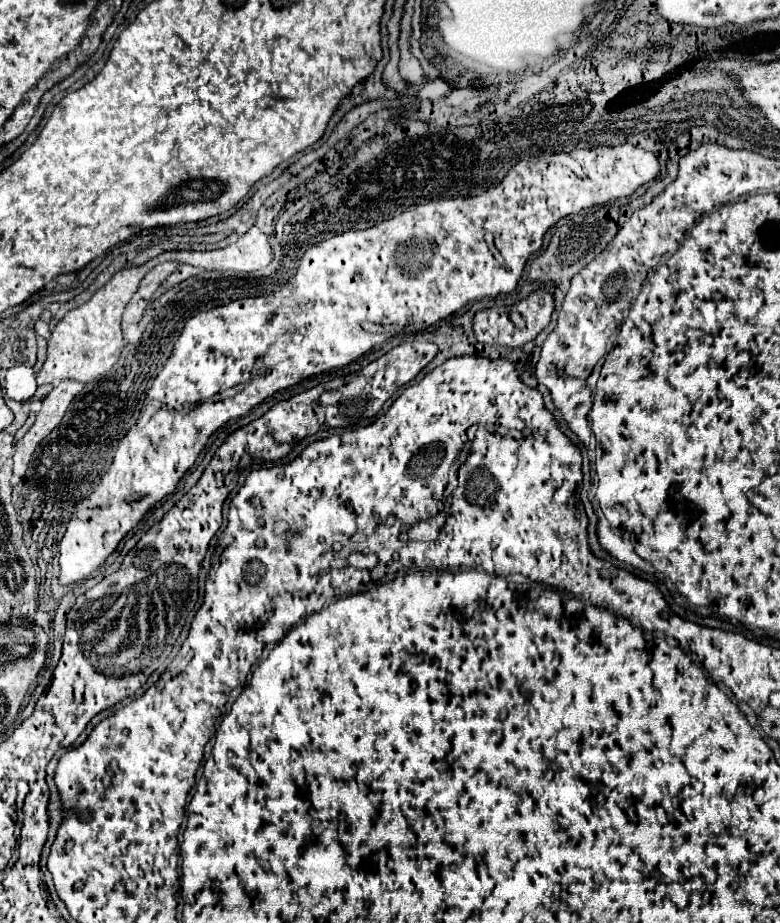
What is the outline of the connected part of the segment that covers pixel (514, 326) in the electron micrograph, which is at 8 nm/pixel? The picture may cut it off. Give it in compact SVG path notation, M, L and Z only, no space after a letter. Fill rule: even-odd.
M536 290L528 298L520 300L516 306L510 306L508 312L496 312L496 306L476 312L474 314L474 334L482 344L518 348L518 346L524 346L526 342L534 340L538 336L538 332L548 326L552 312L554 312L552 294L548 294L544 290Z

